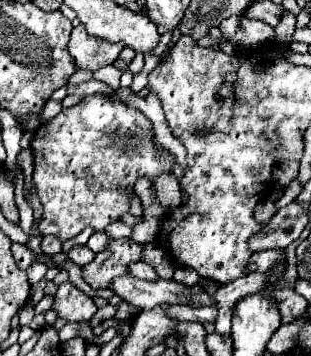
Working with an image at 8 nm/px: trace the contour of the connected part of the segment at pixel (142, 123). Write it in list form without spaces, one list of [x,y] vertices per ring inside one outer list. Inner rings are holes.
[[[103,94],[85,96],[73,108],[63,108],[55,118],[45,122],[35,132],[31,148],[35,154],[33,182],[43,202],[43,220],[39,228],[43,236],[51,234],[61,242],[75,238],[87,226],[105,230],[111,222],[119,220],[123,212],[129,212],[131,198],[135,196],[133,184],[139,176],[147,176],[151,180],[163,170],[171,170],[171,158],[167,150],[157,152],[153,146],[153,126],[147,116],[137,108],[123,104],[119,98]]]

